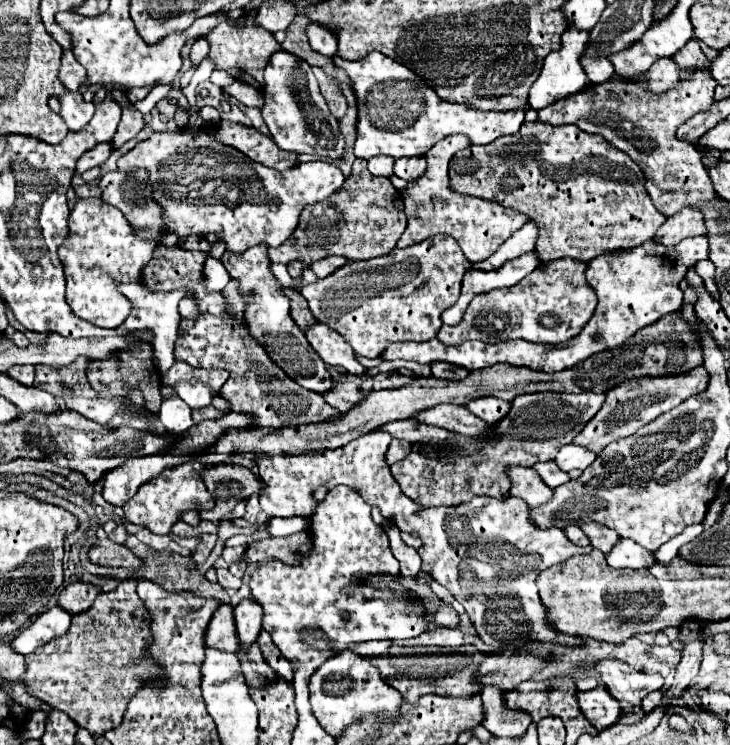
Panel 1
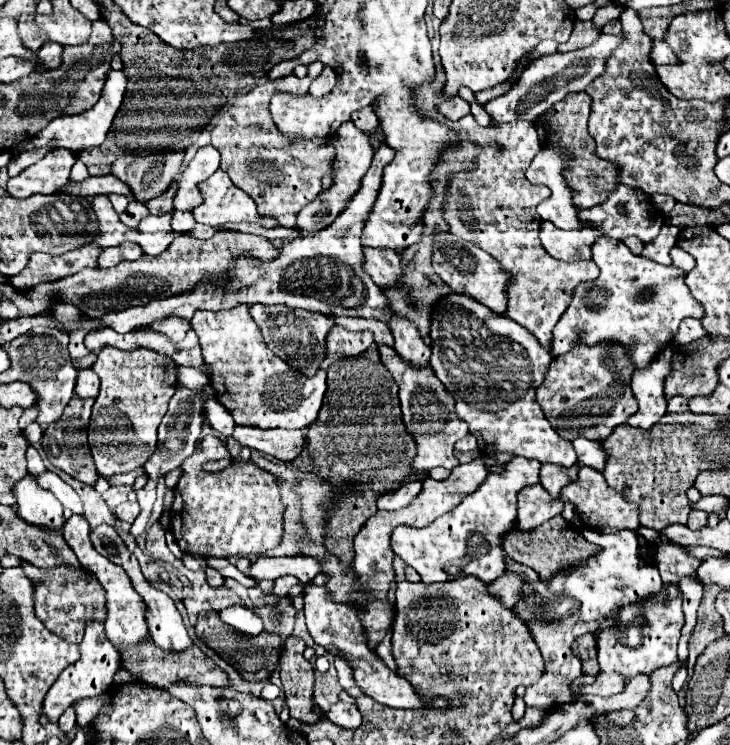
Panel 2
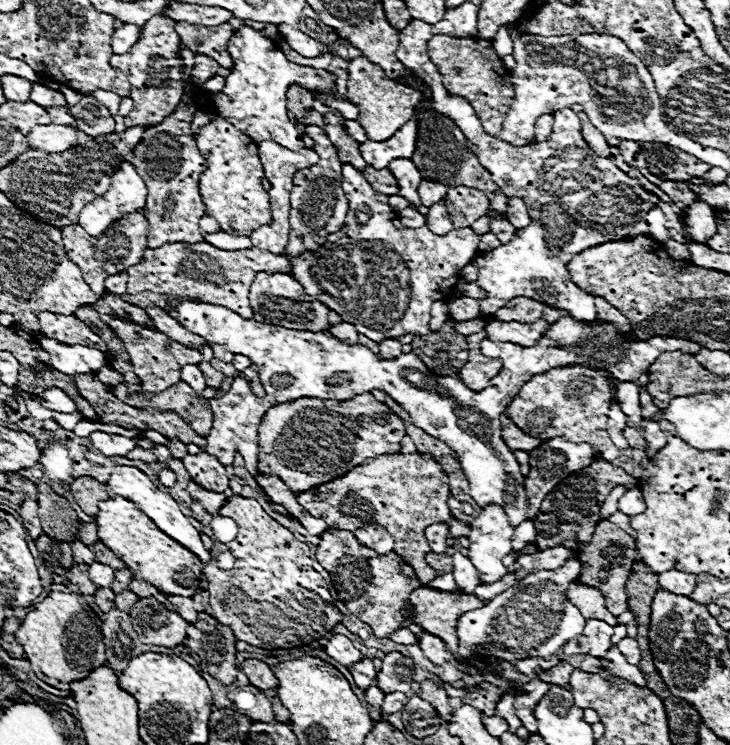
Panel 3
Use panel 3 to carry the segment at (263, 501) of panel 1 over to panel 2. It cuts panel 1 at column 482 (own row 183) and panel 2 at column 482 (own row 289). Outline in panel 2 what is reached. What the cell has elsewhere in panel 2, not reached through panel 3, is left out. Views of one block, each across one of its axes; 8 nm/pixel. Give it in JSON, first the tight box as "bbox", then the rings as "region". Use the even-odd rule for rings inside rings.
{"bbox":[390,458,540,582],"region":[[[512,458],[506,462],[504,472],[488,474],[486,480],[472,492],[466,494],[456,508],[436,518],[426,528],[398,526],[390,538],[392,550],[412,566],[420,578],[430,582],[446,582],[462,576],[478,576],[484,582],[494,582],[504,574],[504,538],[514,528],[518,518],[518,494],[522,488],[540,482],[540,464],[528,458]],[[504,526],[504,536],[494,534]],[[492,534],[494,536],[492,536]]]}

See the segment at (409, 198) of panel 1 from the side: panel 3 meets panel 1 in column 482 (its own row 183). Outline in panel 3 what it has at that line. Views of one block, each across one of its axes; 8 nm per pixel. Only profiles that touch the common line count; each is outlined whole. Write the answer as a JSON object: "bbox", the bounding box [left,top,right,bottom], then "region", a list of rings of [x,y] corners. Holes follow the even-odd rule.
{"bbox":[194,116,270,236],"region":[[[220,116],[202,128],[194,138],[200,152],[208,158],[208,170],[200,174],[200,194],[206,204],[206,214],[218,220],[222,232],[238,236],[250,236],[256,228],[268,224],[270,202],[260,184],[264,170],[258,156],[258,144]]]}

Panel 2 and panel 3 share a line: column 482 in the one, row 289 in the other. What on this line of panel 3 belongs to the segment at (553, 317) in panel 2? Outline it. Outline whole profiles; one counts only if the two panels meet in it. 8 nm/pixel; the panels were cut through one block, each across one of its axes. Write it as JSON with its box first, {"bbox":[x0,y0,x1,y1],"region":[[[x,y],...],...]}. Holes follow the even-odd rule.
{"bbox":[128,242,292,320],"region":[[[178,242],[172,246],[160,246],[160,250],[144,250],[144,258],[140,264],[130,266],[128,270],[128,294],[138,294],[144,290],[166,294],[170,298],[196,298],[200,302],[220,304],[230,308],[232,312],[240,314],[246,320],[252,320],[250,308],[250,286],[258,272],[268,274],[290,274],[292,266],[290,260],[284,256],[276,256],[272,252],[264,252],[258,248],[252,250],[220,250],[208,242],[200,242],[196,246],[188,246],[186,242]]]}

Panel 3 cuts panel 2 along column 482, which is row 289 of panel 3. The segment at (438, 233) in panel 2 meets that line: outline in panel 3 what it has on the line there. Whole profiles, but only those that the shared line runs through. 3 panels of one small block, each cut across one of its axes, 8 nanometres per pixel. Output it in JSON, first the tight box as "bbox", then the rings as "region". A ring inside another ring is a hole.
{"bbox":[250,274,330,332],"region":[[[256,274],[256,282],[250,286],[250,304],[254,310],[254,320],[262,324],[276,324],[288,326],[296,330],[310,330],[310,332],[328,332],[328,312],[330,308],[316,300],[314,296],[306,294],[302,284],[296,282],[290,274]]]}

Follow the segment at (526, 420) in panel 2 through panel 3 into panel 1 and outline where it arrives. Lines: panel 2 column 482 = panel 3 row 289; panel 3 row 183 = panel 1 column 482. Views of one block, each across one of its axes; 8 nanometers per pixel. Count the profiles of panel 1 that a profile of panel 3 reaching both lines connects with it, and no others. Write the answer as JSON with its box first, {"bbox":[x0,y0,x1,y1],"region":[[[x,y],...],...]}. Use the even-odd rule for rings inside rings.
{"bbox":[382,236,708,372],"region":[[[704,236],[686,238],[674,248],[666,248],[662,244],[656,244],[654,240],[648,240],[646,244],[632,250],[616,250],[596,256],[594,260],[588,262],[586,280],[596,292],[598,306],[594,310],[594,316],[588,320],[586,328],[582,328],[582,332],[576,338],[562,344],[534,343],[518,339],[503,340],[494,344],[473,340],[460,345],[444,346],[438,339],[432,339],[425,342],[390,344],[382,352],[382,358],[384,360],[402,358],[420,364],[450,362],[468,370],[486,368],[496,362],[508,362],[514,366],[528,366],[532,370],[542,370],[542,372],[560,372],[564,368],[576,366],[578,362],[584,362],[594,354],[618,348],[640,328],[658,322],[662,314],[674,312],[682,302],[680,280],[684,278],[684,272],[688,270],[688,266],[694,266],[698,260],[704,258],[708,258],[708,240]]]}

